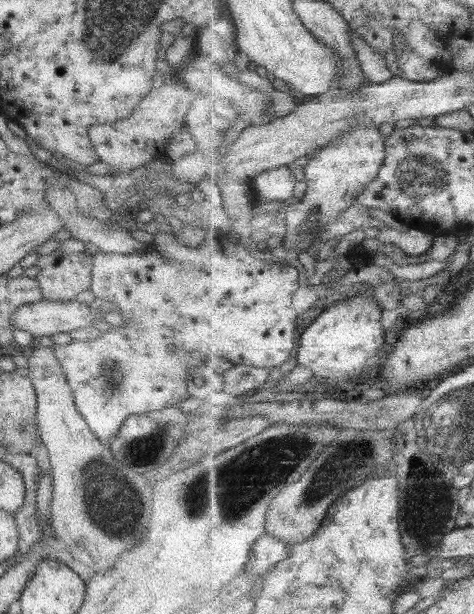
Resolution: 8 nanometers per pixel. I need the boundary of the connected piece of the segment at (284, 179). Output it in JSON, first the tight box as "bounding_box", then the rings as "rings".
{"bounding_box":[245,167,298,202],"rings":[[[280,167],[257,176],[252,188],[245,194],[260,197],[265,201],[282,200],[285,202],[294,196],[298,183],[290,167]]]}

